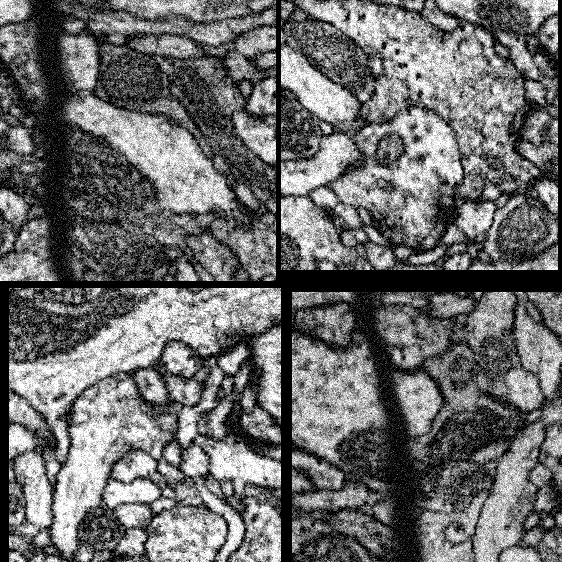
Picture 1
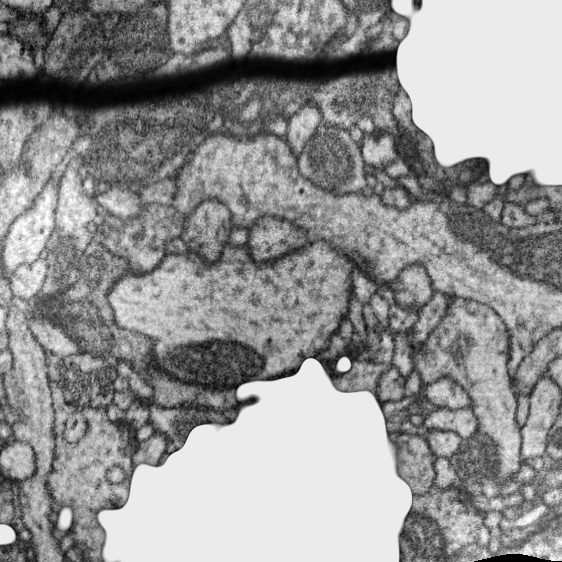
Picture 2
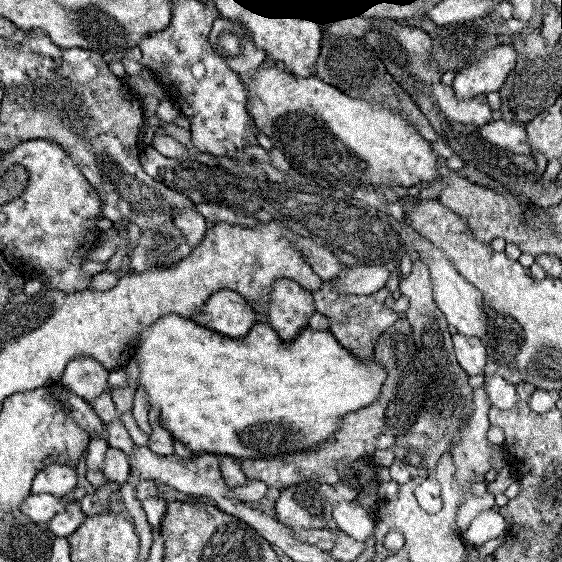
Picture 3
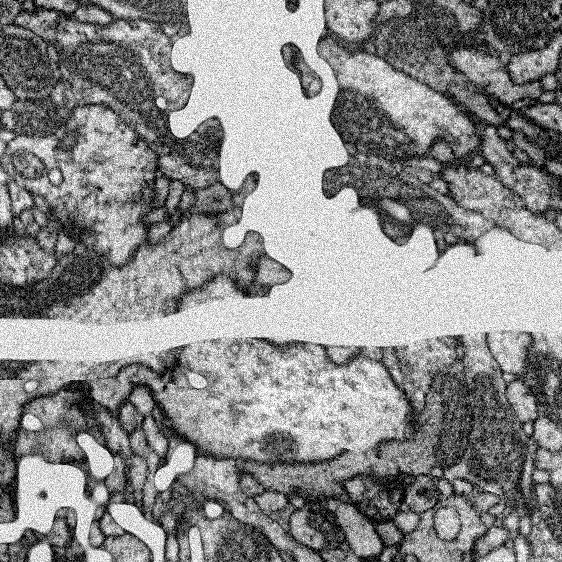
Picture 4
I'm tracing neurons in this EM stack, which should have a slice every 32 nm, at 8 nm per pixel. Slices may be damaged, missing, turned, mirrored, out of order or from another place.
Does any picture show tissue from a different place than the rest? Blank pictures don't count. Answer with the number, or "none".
none

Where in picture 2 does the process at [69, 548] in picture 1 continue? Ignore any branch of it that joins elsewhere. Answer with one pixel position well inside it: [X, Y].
[472, 343]

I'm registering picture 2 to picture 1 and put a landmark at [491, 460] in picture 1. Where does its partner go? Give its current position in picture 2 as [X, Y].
[50, 348]

